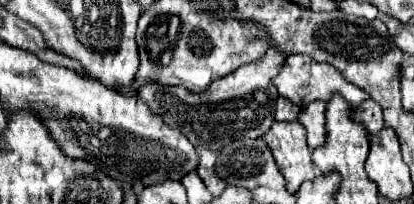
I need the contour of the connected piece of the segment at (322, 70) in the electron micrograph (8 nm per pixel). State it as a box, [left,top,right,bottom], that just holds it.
[273,54,367,106]

